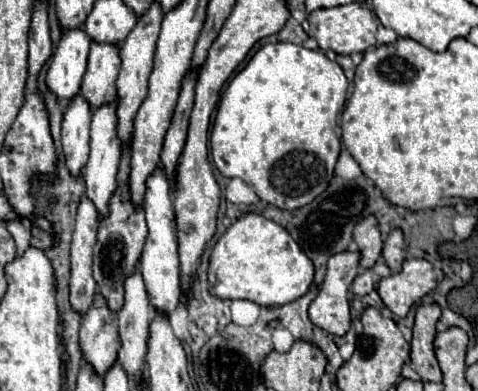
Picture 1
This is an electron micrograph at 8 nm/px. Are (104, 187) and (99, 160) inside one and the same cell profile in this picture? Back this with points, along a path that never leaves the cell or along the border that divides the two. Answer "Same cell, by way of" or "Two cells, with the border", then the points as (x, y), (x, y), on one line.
Same cell, by way of (101, 173)

